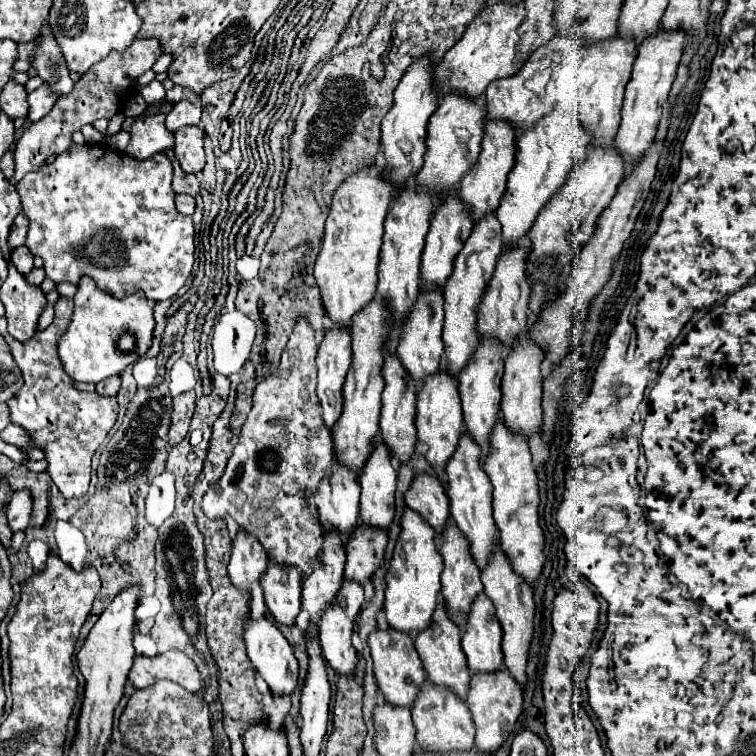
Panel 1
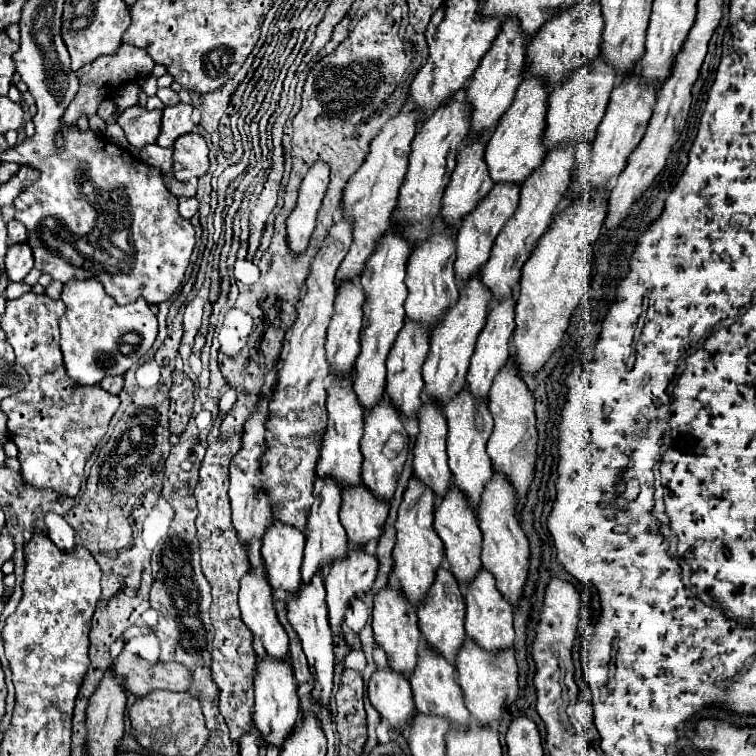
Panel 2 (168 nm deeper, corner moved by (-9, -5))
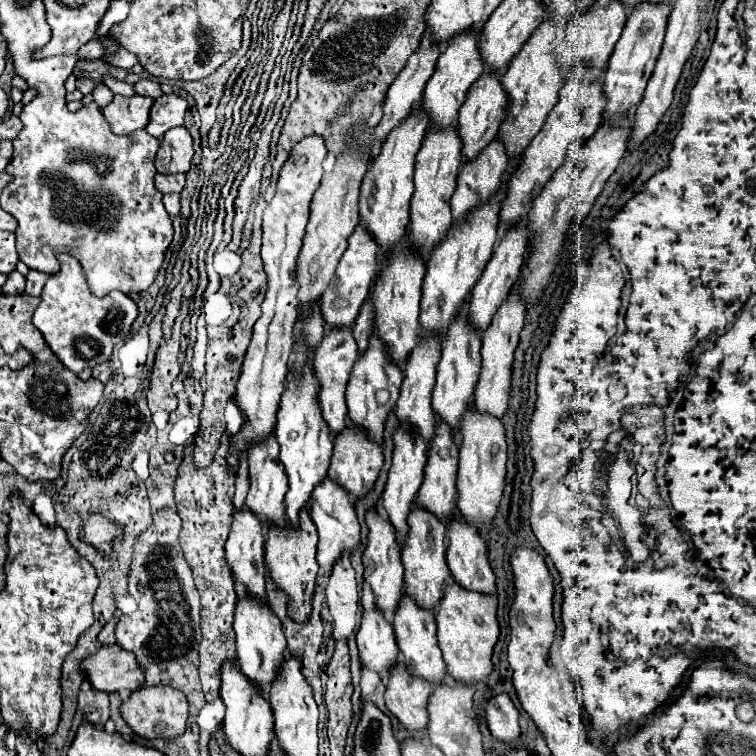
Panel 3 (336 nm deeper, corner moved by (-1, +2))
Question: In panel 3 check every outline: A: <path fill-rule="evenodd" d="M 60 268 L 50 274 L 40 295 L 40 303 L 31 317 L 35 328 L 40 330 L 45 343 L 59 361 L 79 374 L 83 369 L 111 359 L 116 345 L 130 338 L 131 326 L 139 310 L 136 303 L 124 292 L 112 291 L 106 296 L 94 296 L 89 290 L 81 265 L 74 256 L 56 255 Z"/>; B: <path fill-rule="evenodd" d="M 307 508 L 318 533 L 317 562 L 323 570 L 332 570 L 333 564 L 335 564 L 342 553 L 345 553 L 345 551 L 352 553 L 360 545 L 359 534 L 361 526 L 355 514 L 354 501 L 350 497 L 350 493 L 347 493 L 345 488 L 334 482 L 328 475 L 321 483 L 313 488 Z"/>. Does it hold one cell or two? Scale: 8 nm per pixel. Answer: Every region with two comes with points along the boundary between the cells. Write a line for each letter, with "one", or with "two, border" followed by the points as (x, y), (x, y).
A: one
B: one

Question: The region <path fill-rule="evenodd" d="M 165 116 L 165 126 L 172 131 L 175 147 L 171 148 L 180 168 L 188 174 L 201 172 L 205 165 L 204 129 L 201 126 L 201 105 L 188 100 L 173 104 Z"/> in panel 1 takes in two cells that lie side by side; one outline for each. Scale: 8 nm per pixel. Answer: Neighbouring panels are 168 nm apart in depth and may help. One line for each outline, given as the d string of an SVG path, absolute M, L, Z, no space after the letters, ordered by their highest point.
M188 100L178 101L173 105L172 110L165 116L165 126L169 131L173 133L179 128L190 125L201 126L201 105Z
M190 125L173 132L175 147L171 148L180 168L188 174L201 172L205 165L204 129L199 125Z

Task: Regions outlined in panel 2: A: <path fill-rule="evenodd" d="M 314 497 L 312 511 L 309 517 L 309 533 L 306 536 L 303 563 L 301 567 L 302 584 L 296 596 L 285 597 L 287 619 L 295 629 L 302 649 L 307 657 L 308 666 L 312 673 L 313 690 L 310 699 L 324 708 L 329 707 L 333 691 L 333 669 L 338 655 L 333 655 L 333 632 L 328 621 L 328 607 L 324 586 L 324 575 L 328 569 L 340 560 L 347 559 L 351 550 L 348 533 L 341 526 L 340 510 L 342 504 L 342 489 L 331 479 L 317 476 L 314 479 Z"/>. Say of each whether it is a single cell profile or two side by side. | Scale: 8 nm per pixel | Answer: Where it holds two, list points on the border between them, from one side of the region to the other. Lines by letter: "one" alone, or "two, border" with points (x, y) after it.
A: two, border (323, 575), (318, 573), (307, 585), (302, 584)

